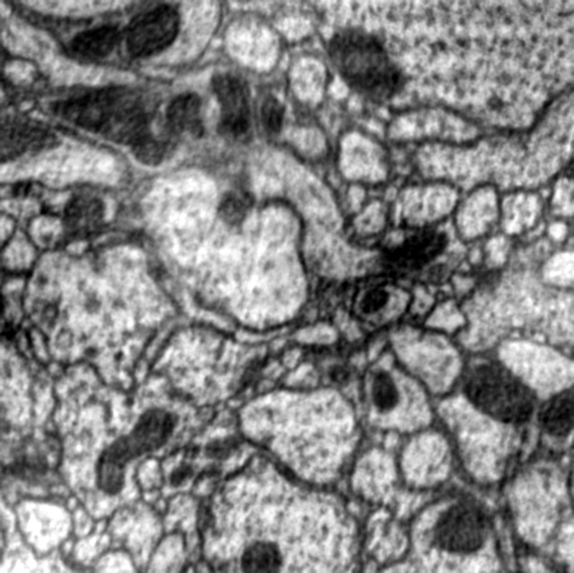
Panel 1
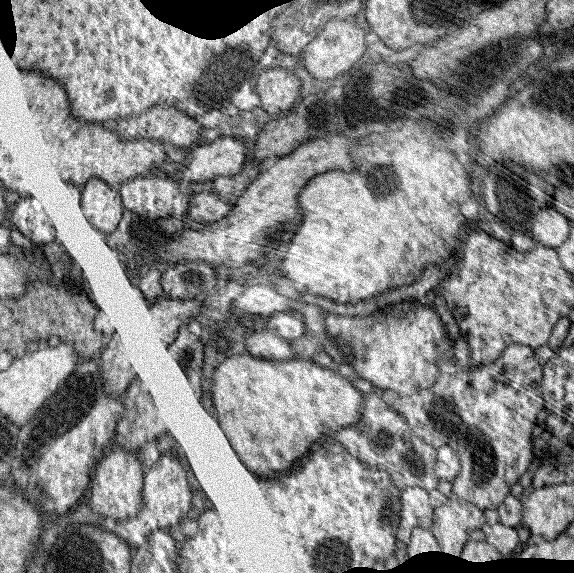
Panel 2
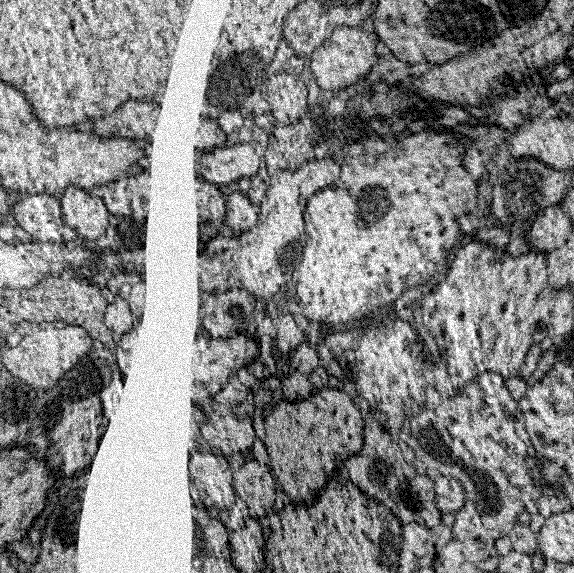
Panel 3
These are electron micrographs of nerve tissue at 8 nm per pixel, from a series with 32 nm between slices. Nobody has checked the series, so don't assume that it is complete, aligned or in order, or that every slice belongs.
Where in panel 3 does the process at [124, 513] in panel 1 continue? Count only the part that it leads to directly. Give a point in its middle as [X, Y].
[457, 563]

